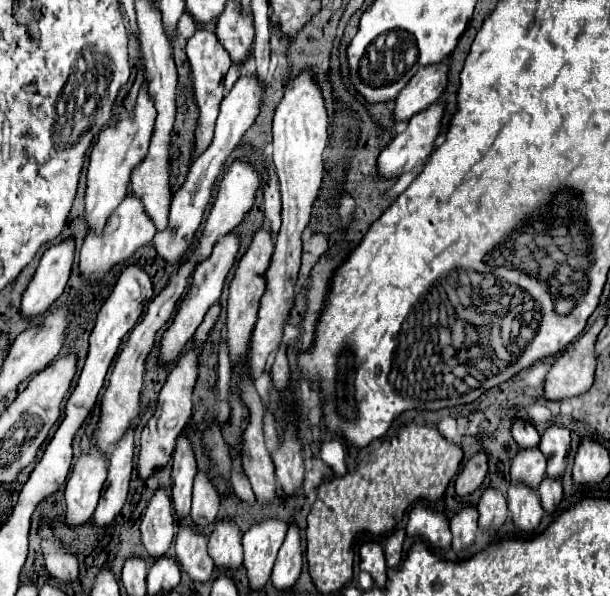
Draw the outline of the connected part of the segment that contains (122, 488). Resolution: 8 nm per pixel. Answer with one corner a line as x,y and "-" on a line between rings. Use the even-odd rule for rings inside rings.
139,418
133,422
129,432
121,438
121,442
115,446
113,454
109,456
109,472
107,480
101,492
101,500
93,514
93,526
105,528
113,524
113,520
119,516
127,492
129,492
129,480
133,472
133,428
139,424

